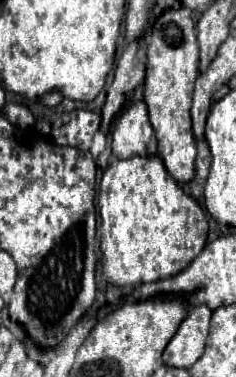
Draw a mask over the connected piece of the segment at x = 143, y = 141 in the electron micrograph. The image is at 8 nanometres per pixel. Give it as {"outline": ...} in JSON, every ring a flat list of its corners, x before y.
{"outline":[[135,102,123,110,111,134,111,150,117,158,157,154,157,138,149,122,145,102]]}

